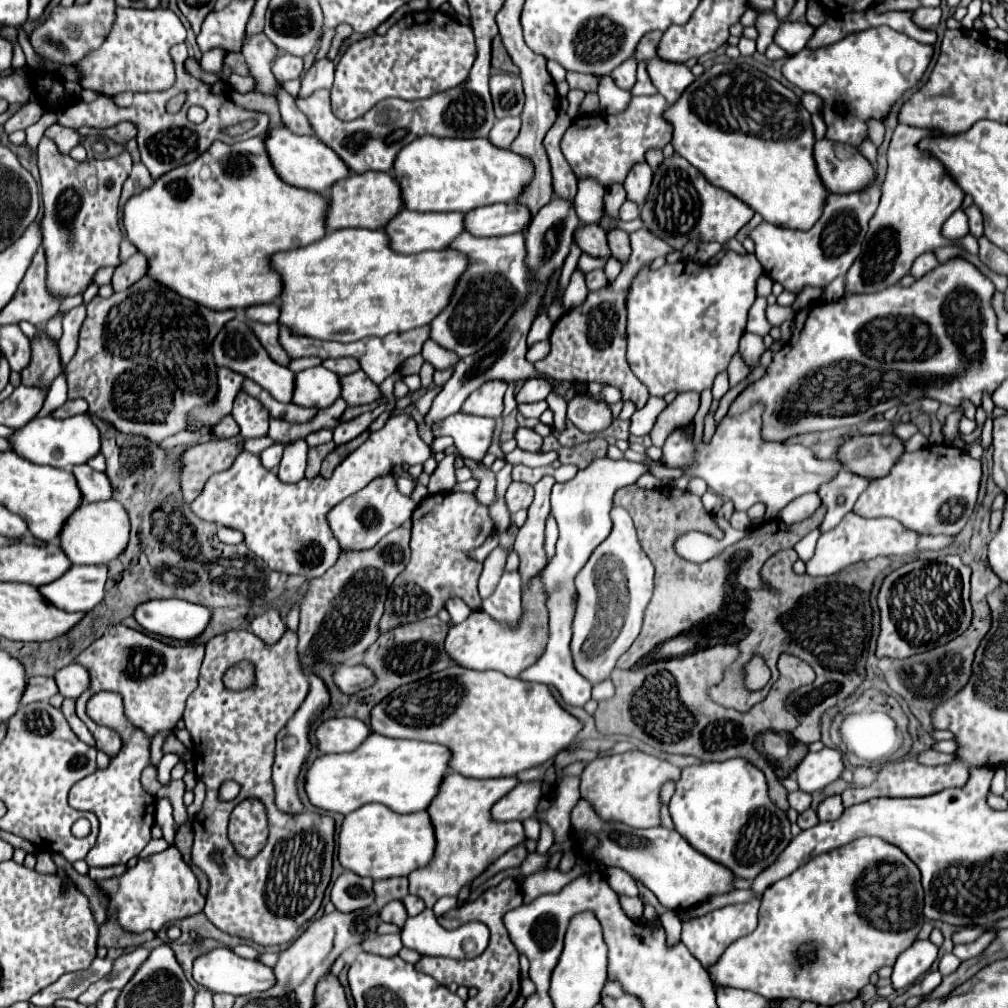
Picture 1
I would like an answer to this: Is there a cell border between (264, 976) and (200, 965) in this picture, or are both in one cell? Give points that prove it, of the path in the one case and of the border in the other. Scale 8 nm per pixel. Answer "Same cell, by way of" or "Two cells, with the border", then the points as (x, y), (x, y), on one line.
Same cell, by way of (232, 972)

